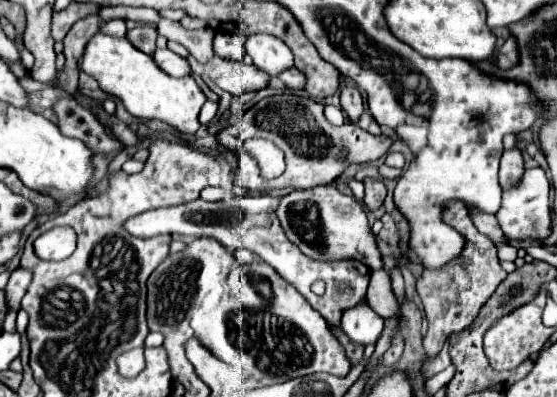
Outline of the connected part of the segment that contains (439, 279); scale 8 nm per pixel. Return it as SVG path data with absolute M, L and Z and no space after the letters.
M449 201L445 205L443 217L449 225L453 225L455 229L459 229L459 233L463 233L467 237L467 245L465 245L461 257L447 263L439 271L425 269L423 277L417 281L417 293L423 301L425 315L429 321L429 333L423 339L427 359L433 359L435 355L439 355L443 343L447 341L447 337L451 333L463 331L463 329L467 329L467 325L473 323L473 319L477 317L477 313L483 307L483 303L487 301L487 297L491 297L491 293L497 289L499 281L503 281L503 277L507 277L507 273L501 269L501 265L497 261L495 243L487 235L481 235L475 229L475 225L469 217L469 211L465 209L463 203Z

